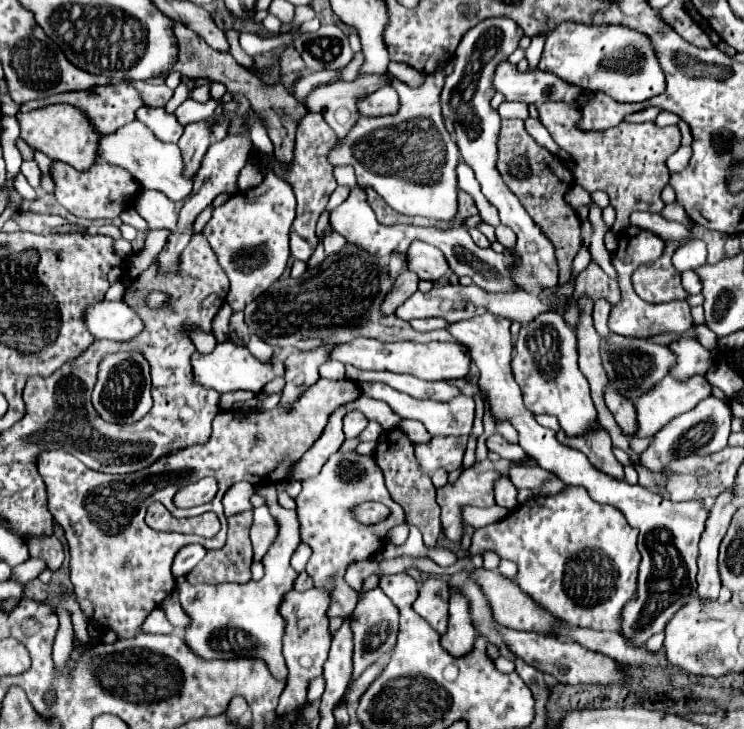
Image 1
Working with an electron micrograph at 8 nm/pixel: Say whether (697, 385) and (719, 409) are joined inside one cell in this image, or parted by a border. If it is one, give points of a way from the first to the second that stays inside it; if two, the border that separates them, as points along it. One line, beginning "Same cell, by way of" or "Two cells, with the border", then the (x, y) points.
Two cells, with the border (653, 436), (666, 424), (669, 424), (670, 420), (689, 412), (702, 400), (713, 395)

